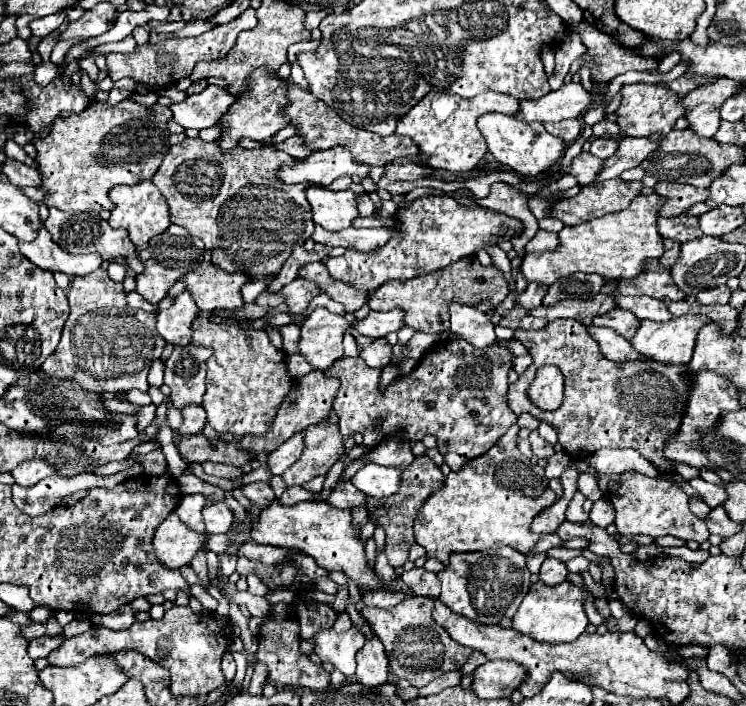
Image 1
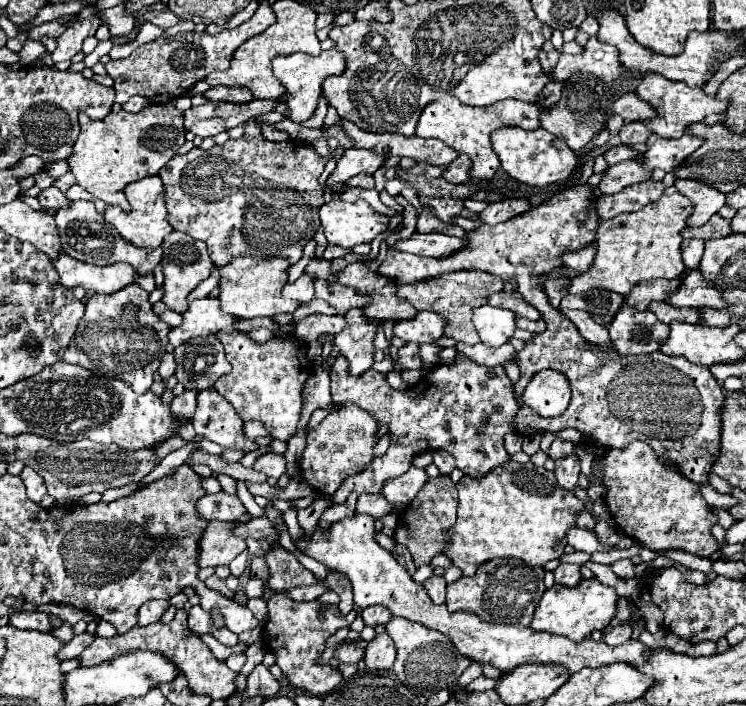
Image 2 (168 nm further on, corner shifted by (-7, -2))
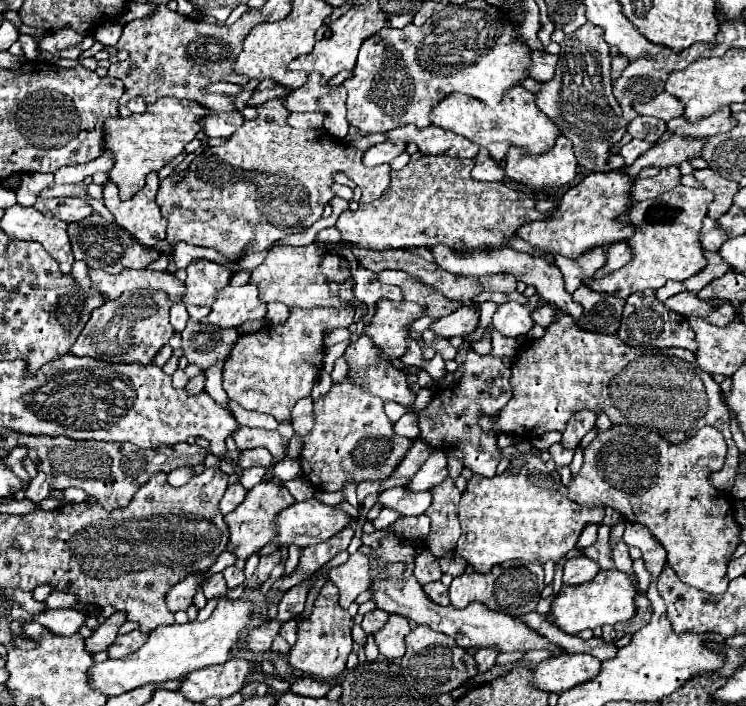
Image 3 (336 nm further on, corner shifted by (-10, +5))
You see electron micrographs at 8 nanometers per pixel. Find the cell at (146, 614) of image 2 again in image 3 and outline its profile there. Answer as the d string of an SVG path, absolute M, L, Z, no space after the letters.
M190 576L178 584L174 584L174 588L170 588L170 592L166 594L166 608L170 612L178 612L178 610L186 610L186 606L192 604L192 596L196 594L196 586L200 584L204 576Z

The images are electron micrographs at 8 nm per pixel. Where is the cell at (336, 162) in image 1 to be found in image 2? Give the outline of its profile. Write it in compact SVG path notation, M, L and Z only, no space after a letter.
M347 149L345 155L339 159L337 169L327 177L325 187L329 189L335 183L347 183L351 177L359 173L373 175L385 163L385 159L387 157L381 157L369 149Z

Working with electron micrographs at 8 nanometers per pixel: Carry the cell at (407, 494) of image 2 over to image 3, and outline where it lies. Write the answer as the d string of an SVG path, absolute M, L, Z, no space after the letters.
M432 450L432 454L428 456L428 460L422 464L422 468L412 476L412 480L408 480L408 484L404 488L412 490L412 492L422 492L422 490L430 490L434 486L438 486L444 478L448 476L448 464L446 464L446 454L442 450Z

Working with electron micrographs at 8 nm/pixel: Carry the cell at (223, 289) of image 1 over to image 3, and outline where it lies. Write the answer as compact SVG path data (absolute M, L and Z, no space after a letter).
M310 244L310 246L274 246L268 250L266 260L252 270L250 284L258 286L258 300L264 304L282 302L288 308L300 306L300 308L312 308L312 306L350 306L342 302L340 298L332 296L326 284L326 278L318 272L322 248Z

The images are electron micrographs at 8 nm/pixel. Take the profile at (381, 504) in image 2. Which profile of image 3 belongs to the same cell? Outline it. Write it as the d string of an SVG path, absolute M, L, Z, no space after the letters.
M390 488L380 492L378 504L396 510L400 516L420 516L430 506L430 492L410 492L406 488Z

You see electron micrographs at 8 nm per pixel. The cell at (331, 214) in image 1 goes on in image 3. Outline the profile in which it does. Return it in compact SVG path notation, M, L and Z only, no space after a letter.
M422 156L418 160L410 160L402 170L391 172L390 184L384 193L366 204L356 212L350 208L338 216L336 228L342 234L344 242L350 242L358 248L370 250L388 250L388 248L410 248L410 246L458 246L458 248L494 248L504 244L506 236L512 236L518 226L530 220L542 220L546 214L534 210L534 200L524 192L516 192L502 182L480 182L470 176L474 160L450 158L450 156Z

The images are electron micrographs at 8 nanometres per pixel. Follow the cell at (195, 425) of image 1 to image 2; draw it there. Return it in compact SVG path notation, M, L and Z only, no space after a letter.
M207 389L207 391L199 391L199 397L197 397L197 411L193 415L193 427L197 431L197 435L203 435L205 439L225 447L225 449L232 450L244 450L245 452L251 452L256 449L257 443L247 439L243 435L243 421L239 419L239 415L235 415L235 409L231 407L231 403L227 403L227 399L223 399L217 391L213 389Z

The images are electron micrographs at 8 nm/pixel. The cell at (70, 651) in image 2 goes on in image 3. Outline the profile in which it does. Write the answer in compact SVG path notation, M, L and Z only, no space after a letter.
M114 612L110 618L106 618L94 632L90 638L86 638L86 650L88 652L100 652L106 650L108 644L114 642L114 638L118 636L118 628L126 622L126 614L122 612Z

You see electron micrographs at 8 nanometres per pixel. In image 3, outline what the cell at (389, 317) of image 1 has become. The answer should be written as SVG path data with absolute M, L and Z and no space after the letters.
M462 306L462 308L458 308L458 310L454 310L452 314L434 320L434 322L430 324L430 330L432 330L436 336L452 338L452 336L470 334L470 332L474 332L476 326L478 326L478 310L472 310L472 308Z

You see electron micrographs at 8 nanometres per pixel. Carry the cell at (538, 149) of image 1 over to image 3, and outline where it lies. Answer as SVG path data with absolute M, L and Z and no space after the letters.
M558 136L556 144L544 154L528 154L520 146L510 146L504 172L508 178L526 186L546 188L570 184L576 176L576 156L566 136Z

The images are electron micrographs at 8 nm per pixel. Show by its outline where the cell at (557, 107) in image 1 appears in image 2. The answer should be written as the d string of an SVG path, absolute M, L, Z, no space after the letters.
M625 93L611 105L613 113L619 113L625 121L647 121L655 117L655 109L649 103L643 103L635 93Z

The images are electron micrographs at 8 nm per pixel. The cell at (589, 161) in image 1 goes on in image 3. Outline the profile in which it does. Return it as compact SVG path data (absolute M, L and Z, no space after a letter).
M680 136L668 138L666 142L660 142L650 150L646 150L642 156L638 156L638 160L632 166L624 166L624 174L630 180L636 180L644 168L650 168L650 166L666 168L672 164L680 164L688 158L700 156L704 144L706 140L686 140Z

